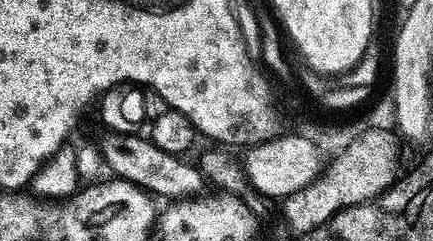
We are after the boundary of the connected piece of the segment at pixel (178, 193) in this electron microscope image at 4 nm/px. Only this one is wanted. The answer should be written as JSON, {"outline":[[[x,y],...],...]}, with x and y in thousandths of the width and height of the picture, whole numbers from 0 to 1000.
{"outline":[[[261,548],[238,552],[231,627],[242,701],[256,726],[303,755],[307,772],[323,772],[330,788],[367,826],[411,830],[457,813],[469,801],[471,734],[460,693],[439,664],[423,664],[413,643],[379,631],[379,614],[360,614],[344,568],[326,552],[268,556]]]}

